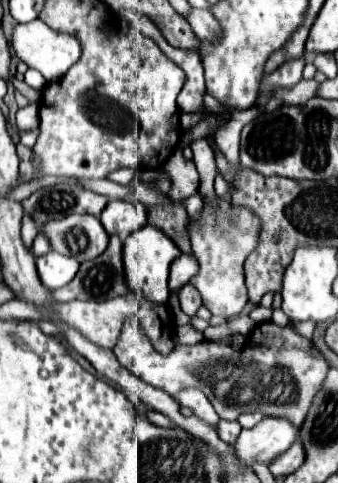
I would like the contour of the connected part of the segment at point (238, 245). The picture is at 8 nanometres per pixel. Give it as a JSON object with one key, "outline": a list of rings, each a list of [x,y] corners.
{"outline":[[[218,198],[214,204],[204,204],[200,218],[190,218],[188,236],[192,240],[192,254],[200,264],[198,274],[190,280],[202,296],[204,306],[222,318],[232,318],[248,304],[244,284],[244,260],[260,242],[260,218],[248,208],[236,208],[228,200]]]}

